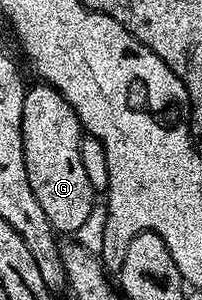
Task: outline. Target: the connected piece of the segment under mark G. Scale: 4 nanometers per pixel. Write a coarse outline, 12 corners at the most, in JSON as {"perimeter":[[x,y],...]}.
{"perimeter":[[56,88],[23,94],[33,198],[56,233],[81,230],[97,193],[81,129]]}

